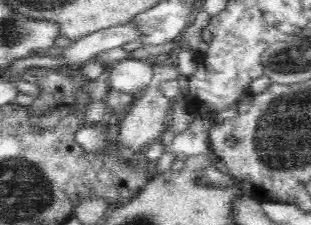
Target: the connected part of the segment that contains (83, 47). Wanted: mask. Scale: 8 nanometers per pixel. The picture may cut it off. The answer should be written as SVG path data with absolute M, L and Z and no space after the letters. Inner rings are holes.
M133 21L126 22L123 26L99 30L81 38L69 47L65 47L61 57L66 64L62 68L76 70L87 60L93 59L100 52L122 47L140 36L138 26Z

